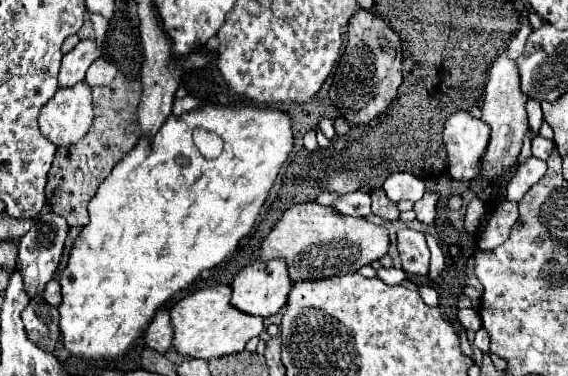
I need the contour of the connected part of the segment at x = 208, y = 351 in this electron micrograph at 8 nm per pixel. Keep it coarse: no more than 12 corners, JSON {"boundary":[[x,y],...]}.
{"boundary":[[230,286],[170,308],[174,350],[202,360],[242,352],[264,318],[230,306]]}

